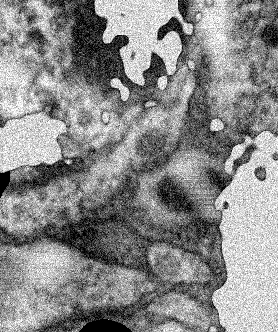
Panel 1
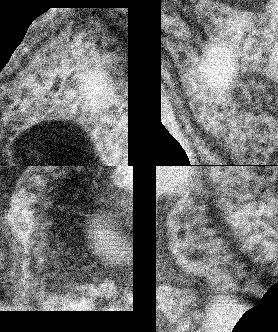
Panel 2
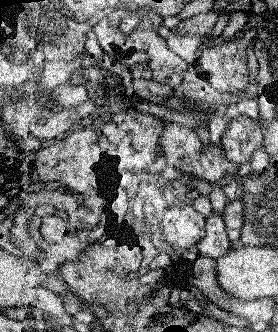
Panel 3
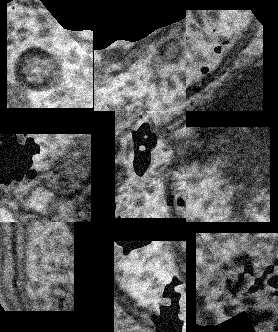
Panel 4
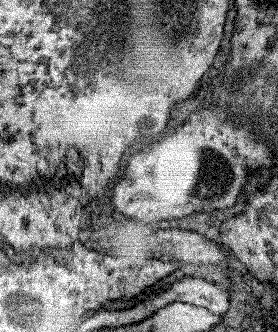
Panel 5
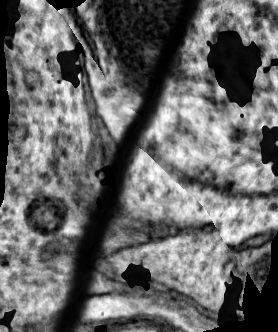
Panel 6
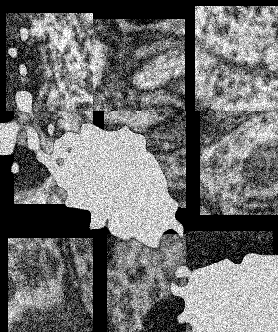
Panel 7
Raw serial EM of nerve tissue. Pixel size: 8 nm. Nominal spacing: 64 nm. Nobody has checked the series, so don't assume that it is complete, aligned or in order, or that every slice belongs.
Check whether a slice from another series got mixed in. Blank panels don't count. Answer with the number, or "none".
3

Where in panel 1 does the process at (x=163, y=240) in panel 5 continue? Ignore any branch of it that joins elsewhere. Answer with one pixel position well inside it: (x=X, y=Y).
(x=170, y=264)

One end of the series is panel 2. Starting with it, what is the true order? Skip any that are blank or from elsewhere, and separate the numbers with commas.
2, 7, 5, 1, 6, 4

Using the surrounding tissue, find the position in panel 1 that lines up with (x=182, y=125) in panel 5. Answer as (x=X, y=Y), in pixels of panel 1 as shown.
(x=182, y=142)

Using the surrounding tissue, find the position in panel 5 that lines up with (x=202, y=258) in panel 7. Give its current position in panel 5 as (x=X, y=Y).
(x=176, y=11)

